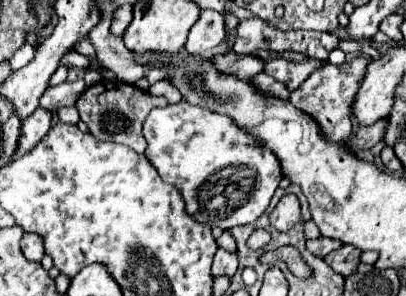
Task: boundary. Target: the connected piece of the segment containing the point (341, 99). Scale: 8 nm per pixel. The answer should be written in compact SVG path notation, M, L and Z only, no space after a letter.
M359 56L351 62L345 62L341 66L333 66L325 62L321 68L317 68L297 90L291 92L289 102L309 114L319 128L323 130L323 136L327 136L329 142L345 142L351 136L351 96L355 96L355 84L359 84L359 76L363 76L363 68L369 64L365 56Z

